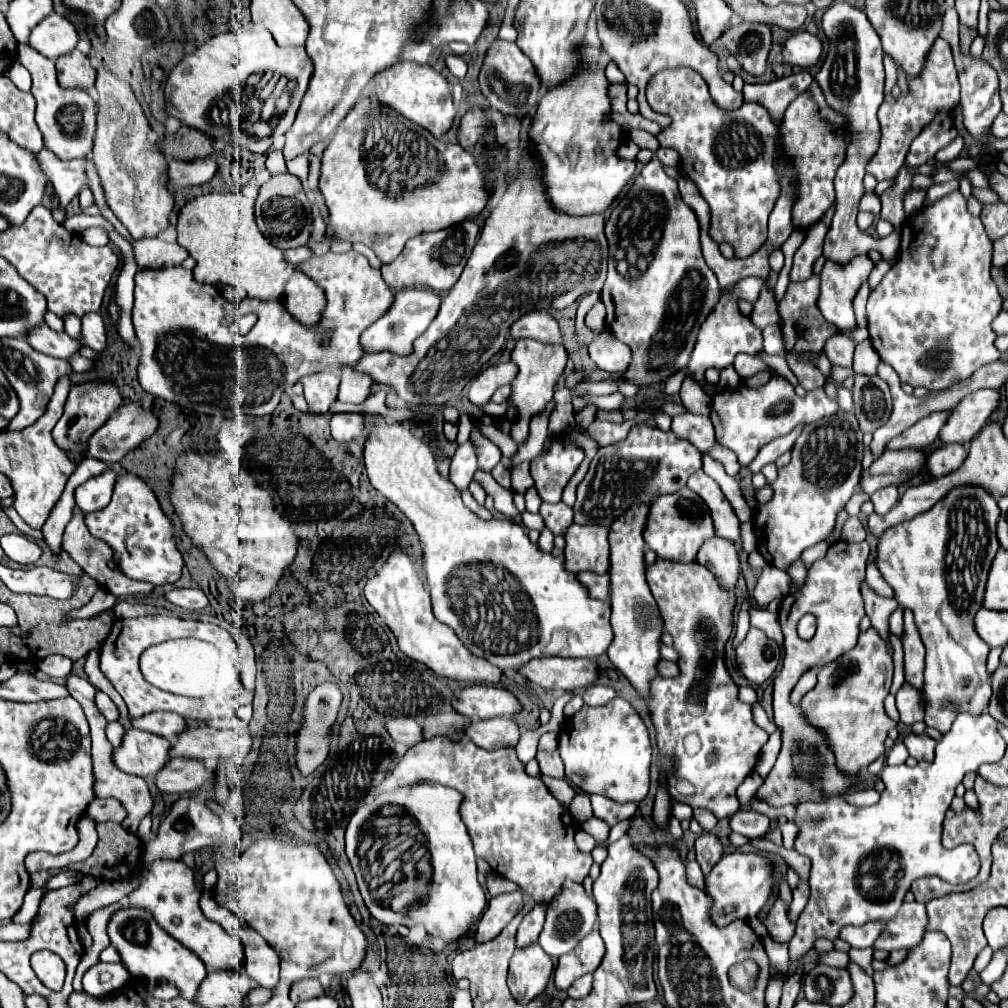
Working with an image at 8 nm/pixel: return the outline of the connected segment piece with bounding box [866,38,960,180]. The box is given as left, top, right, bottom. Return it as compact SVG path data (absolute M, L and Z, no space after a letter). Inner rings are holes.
M938 38L936 44L926 54L922 72L918 76L908 78L908 92L902 92L898 98L894 98L892 94L886 94L884 104L879 107L877 116L880 128L882 128L882 136L880 136L880 146L878 146L876 154L870 158L868 166L866 166L866 172L872 174L876 180L894 180L898 170L902 168L902 158L894 156L896 152L902 152L900 144L906 144L906 148L908 148L910 142L936 118L938 112L942 112L942 110L948 112L958 102L960 102L960 86L958 86L958 78L956 78L952 50L946 40ZM884 158L888 158L888 160L884 160ZM882 160L886 164L882 164Z

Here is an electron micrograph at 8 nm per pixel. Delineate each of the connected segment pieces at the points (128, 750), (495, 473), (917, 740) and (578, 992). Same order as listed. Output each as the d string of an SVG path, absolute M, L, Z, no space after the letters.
M130 728L130 732L124 732L122 744L114 748L112 760L122 772L148 778L166 764L168 750L170 742L166 738Z
M500 462L491 471L493 478L504 488L512 491L510 472Z
M908 734L904 738L904 744L910 752L912 758L916 760L926 760L926 762L932 762L934 760L934 746L936 746L936 740L928 738L926 734Z
M586 974L586 976L578 978L578 980L568 988L568 996L570 996L570 998L582 998L582 996L586 996L586 994L590 992L590 988L592 988L592 974Z

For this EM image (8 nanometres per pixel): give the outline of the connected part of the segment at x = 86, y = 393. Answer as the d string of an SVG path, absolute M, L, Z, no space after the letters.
M84 382L84 384L74 384L70 388L66 406L64 406L64 414L58 420L58 424L52 430L52 436L56 440L56 444L64 450L72 450L76 446L86 450L86 440L90 438L90 434L94 430L98 430L106 418L110 414L114 414L114 410L122 404L122 396L120 390L114 382Z

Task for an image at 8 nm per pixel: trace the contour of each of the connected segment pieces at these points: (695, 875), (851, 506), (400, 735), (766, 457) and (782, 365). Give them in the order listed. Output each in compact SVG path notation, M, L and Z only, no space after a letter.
M696 860L686 861L686 876L690 884L705 891L705 875Z
M856 491L846 504L845 510L850 516L857 516L860 512L861 505L869 500L870 496L868 496L866 493Z
M388 718L386 720L386 730L392 740L404 744L404 746L414 746L422 740L422 726L414 718Z
M798 426L796 430L792 430L788 436L778 438L778 440L772 440L770 444L766 444L764 450L756 456L756 460L748 466L748 470L750 470L752 474L756 474L756 472L760 472L762 466L766 466L766 464L770 464L770 462L776 462L778 456L782 456L784 452L788 452L788 450L792 448L792 444L794 444L794 440L798 438L800 430L802 430L802 426Z
M764 351L760 353L760 358L765 364L773 368L777 373L782 374L794 387L798 385L796 376L790 370L784 358L767 357Z

